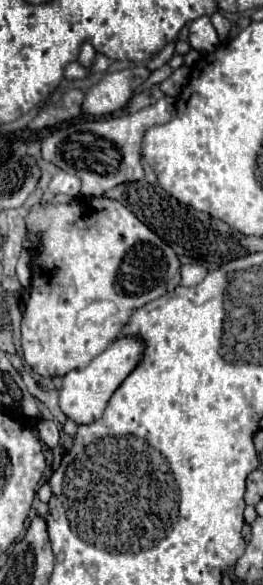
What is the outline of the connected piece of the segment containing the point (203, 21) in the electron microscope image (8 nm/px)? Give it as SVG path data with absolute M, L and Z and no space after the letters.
M199 17L191 23L189 27L191 35L189 35L189 43L193 49L197 49L199 53L211 53L217 49L219 45L219 37L215 27L211 25L209 17Z

